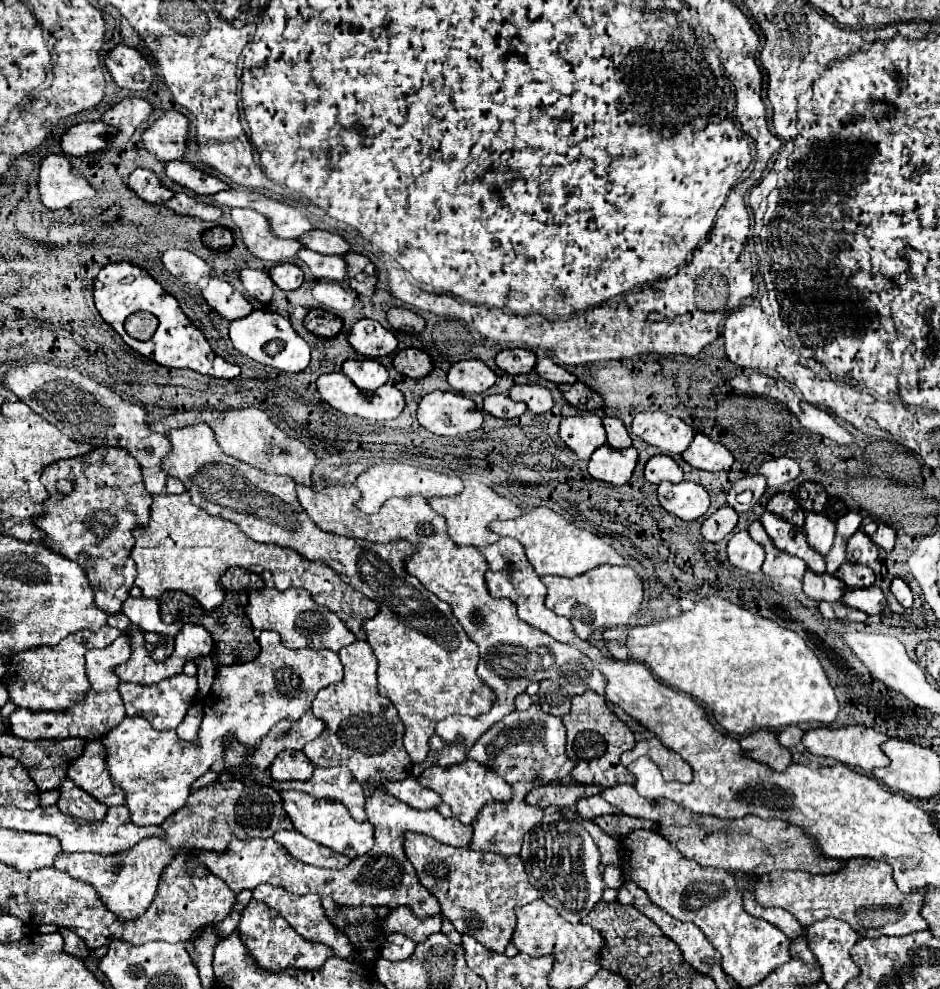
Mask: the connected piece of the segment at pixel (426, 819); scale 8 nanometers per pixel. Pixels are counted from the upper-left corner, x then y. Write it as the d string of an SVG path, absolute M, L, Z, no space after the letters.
M374 790L372 796L366 798L366 814L368 822L374 826L374 846L368 854L352 860L344 870L322 870L316 866L306 866L296 862L284 846L276 844L272 838L252 838L252 840L232 840L228 852L200 852L192 850L192 856L200 860L214 876L224 880L234 894L244 890L254 890L260 884L280 886L292 894L318 894L332 896L340 906L386 906L390 910L398 906L408 906L414 916L428 918L440 914L440 904L430 896L426 888L418 882L416 870L404 858L404 834L418 832L436 838L442 844L450 846L468 846L472 838L472 828L460 824L456 818L444 818L438 810L414 810L408 804L396 800L386 790Z

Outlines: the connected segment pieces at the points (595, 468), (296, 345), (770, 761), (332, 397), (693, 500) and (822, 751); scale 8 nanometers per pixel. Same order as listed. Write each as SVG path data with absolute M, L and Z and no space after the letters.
M608 444L600 446L590 462L588 462L588 472L592 478L608 482L608 484L626 484L632 476L632 470L636 466L638 452L636 448L624 448L624 450L614 450Z
M252 310L246 318L240 318L230 324L230 340L234 348L248 358L284 370L284 372L302 372L310 362L310 348L308 344L292 330L290 322L276 312L266 310Z
M758 730L740 738L740 748L744 756L752 756L752 760L760 760L774 770L786 770L792 762L790 750L782 748L776 734L768 730Z
M322 374L316 380L316 386L318 386L318 392L324 402L328 402L332 408L336 408L348 416L360 416L360 418L368 418L368 420L390 420L390 418L396 418L404 408L404 398L402 398L400 390L396 390L390 384L384 384L382 388L376 390L376 394L372 394L372 392L360 392L342 374Z
M662 482L658 486L660 506L684 522L694 522L706 514L710 500L706 490L694 482Z
M852 724L846 728L818 728L818 730L810 730L804 734L802 744L816 756L826 756L826 758L834 758L850 768L862 770L862 772L870 772L872 768L884 768L888 766L888 756L880 750L880 744L884 742L884 738L888 738L886 734L880 734L868 726L862 724Z

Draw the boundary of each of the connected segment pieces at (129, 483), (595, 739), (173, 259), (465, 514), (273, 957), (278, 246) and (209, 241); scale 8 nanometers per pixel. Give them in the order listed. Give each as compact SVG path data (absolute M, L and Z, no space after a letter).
M102 446L84 456L58 460L50 464L42 472L42 476L58 476L58 478L72 480L72 494L60 494L54 486L50 490L50 498L44 502L44 516L36 518L36 526L46 532L44 542L52 552L66 556L84 568L96 592L96 600L94 600L96 606L100 606L108 614L120 612L120 606L130 596L130 588L134 586L134 578L136 578L136 564L130 558L130 550L134 544L132 532L140 524L148 524L148 512L152 504L152 496L144 488L138 462L122 448Z
M588 690L580 696L572 698L572 710L562 718L566 730L568 730L568 744L566 754L570 760L574 760L576 768L570 772L570 776L578 784L596 784L602 788L610 788L616 784L634 784L636 778L630 774L622 764L620 756L626 750L632 750L636 740L632 730L612 712L604 696L598 696L596 692Z
M178 248L166 250L162 254L162 264L172 276L180 278L182 282L190 282L190 284L210 274L210 266L188 250L178 250Z
M474 480L464 482L464 490L460 494L446 496L446 498L430 498L428 504L432 506L434 512L438 512L440 516L446 518L448 536L454 540L454 544L476 546L476 548L490 546L490 544L494 544L498 540L498 536L488 530L490 522L494 522L494 520L510 520L510 518L518 518L522 514L522 510L514 502L510 502L508 498L498 496L486 484L480 484L480 482L474 482Z
M250 900L250 904L242 910L242 920L238 924L238 930L240 930L242 940L248 946L250 954L254 956L256 964L266 970L272 970L272 972L280 972L290 966L314 970L314 968L320 968L320 964L324 964L324 960L334 956L328 946L302 938L292 926L286 924L286 920L282 916L278 916L276 910L268 908L266 904L262 904L258 900Z
M232 208L232 220L240 228L244 246L250 254L266 262L286 262L302 250L298 240L280 240L272 236L268 220L256 210Z
M214 226L210 230L206 230L202 234L202 244L210 250L218 250L218 252L226 252L232 248L234 240L232 240L232 232L224 226Z

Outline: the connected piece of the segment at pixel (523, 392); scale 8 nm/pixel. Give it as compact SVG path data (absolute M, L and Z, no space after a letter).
M516 384L508 396L512 400L520 400L528 406L530 412L548 412L552 406L554 406L554 400L552 400L552 394L548 388L540 386L540 384Z

